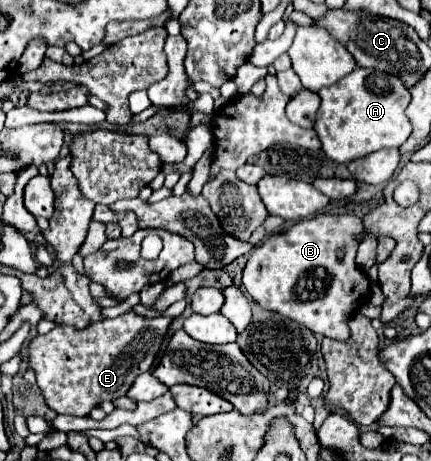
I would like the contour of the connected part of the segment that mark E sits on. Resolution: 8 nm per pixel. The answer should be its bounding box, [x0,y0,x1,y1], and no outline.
[27,313,171,415]

